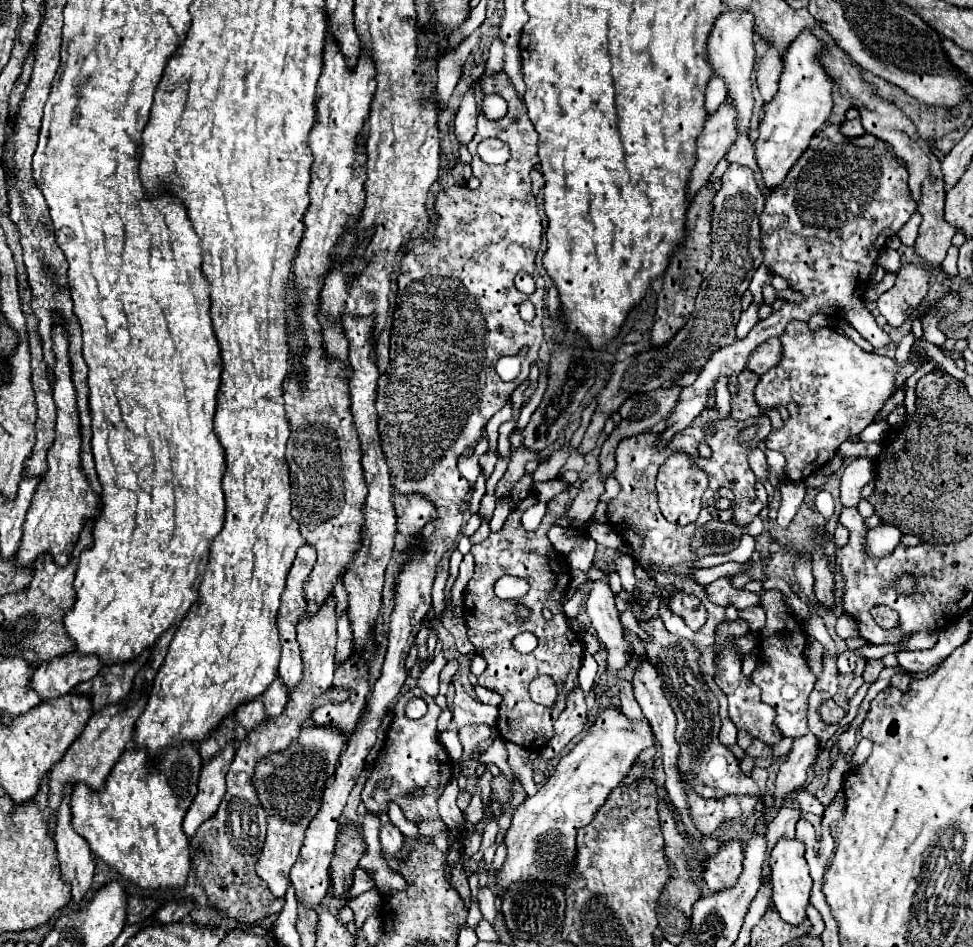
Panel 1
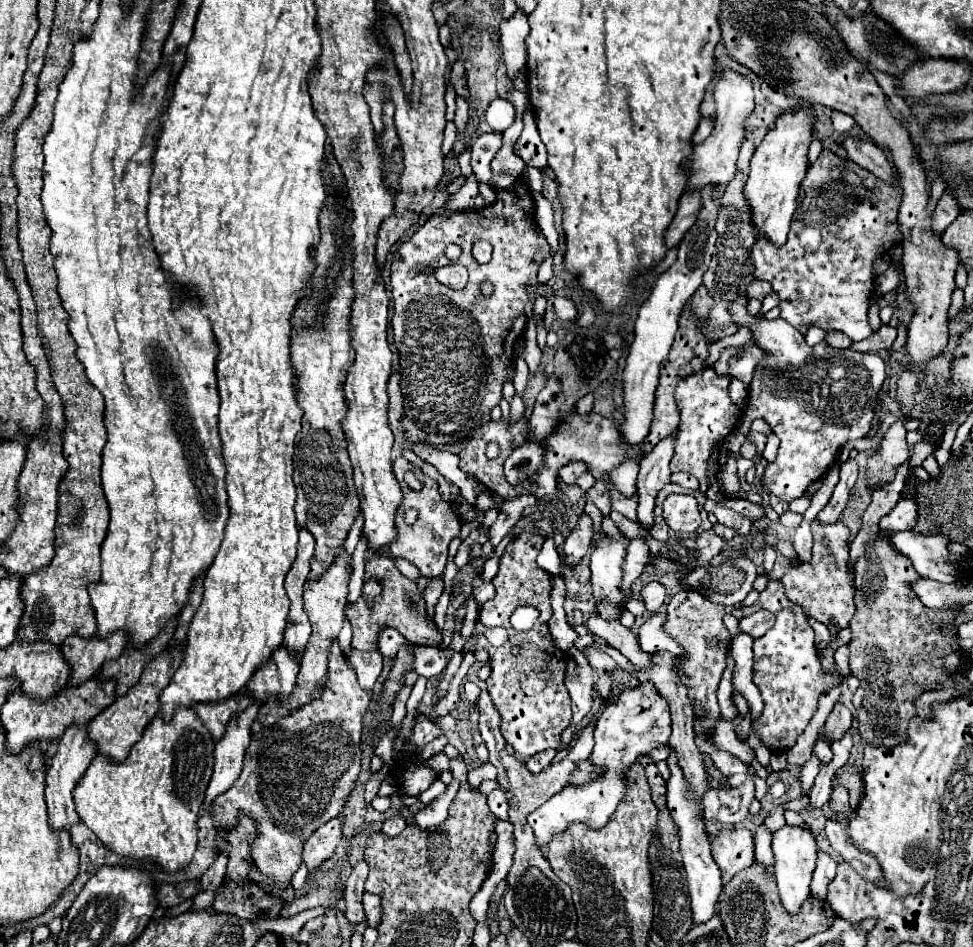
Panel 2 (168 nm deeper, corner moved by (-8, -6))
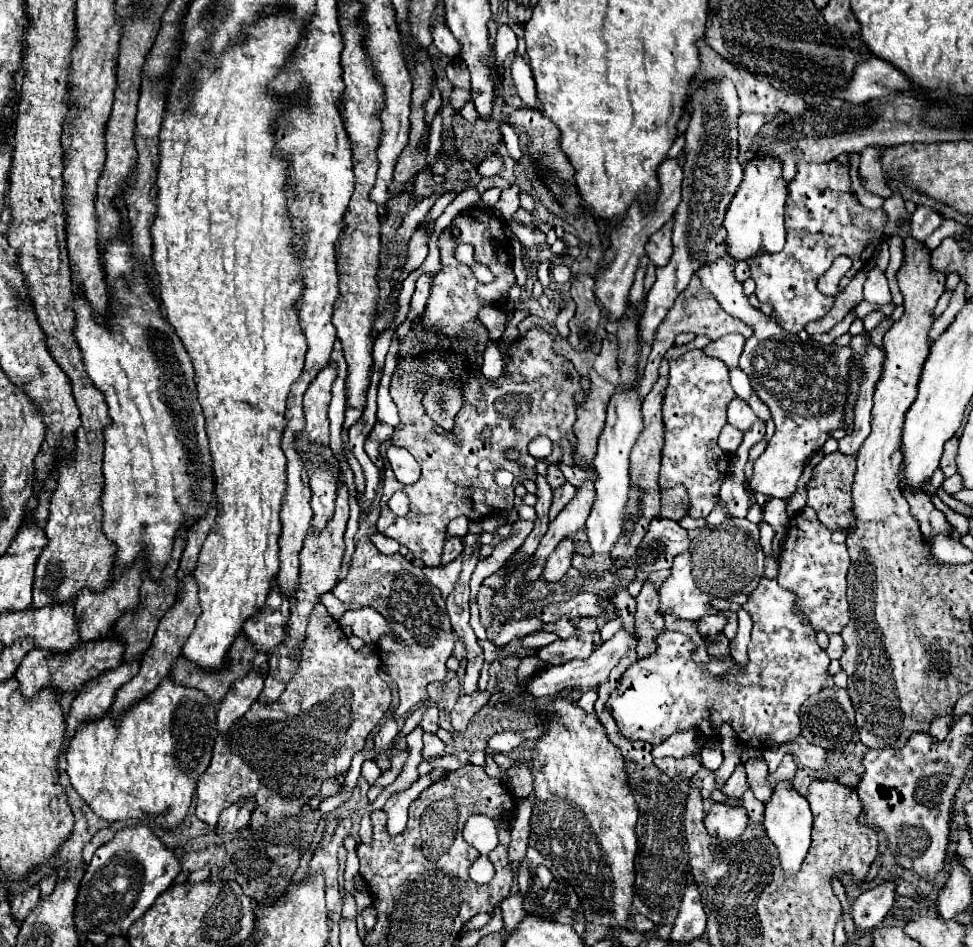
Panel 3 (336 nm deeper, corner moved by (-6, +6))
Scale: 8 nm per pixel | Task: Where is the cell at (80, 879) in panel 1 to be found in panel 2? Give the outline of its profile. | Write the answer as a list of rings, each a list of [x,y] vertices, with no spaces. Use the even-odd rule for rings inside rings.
[[[72,724],[70,730],[64,732],[64,736],[60,738],[60,746],[56,756],[52,758],[52,766],[46,772],[46,804],[48,804],[48,822],[54,830],[60,828],[68,828],[72,824],[76,824],[80,818],[76,814],[74,808],[74,800],[72,800],[72,790],[78,782],[78,778],[82,778],[82,774],[86,772],[88,764],[92,762],[92,758],[96,756],[96,744],[90,742],[88,738],[88,726],[86,724]]]

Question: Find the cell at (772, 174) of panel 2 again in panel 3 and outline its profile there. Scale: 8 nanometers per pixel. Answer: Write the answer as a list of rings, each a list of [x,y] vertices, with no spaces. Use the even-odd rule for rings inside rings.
[[[760,154],[746,162],[744,178],[734,194],[726,218],[726,244],[728,254],[736,260],[748,260],[758,252],[780,252],[784,248],[784,204],[788,198],[788,182],[782,178],[782,162],[776,156]]]

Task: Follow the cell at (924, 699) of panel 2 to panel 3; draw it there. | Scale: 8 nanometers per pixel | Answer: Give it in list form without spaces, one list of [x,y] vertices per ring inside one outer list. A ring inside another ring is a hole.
[[[950,708],[950,712],[948,712],[946,716],[936,716],[936,718],[932,720],[928,732],[930,732],[934,738],[944,740],[946,734],[948,734],[948,728],[950,728],[950,720],[952,720],[952,718],[954,718],[954,710]]]

